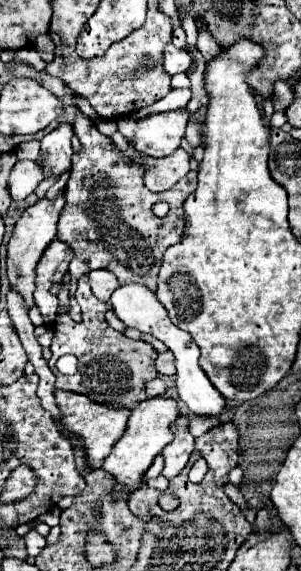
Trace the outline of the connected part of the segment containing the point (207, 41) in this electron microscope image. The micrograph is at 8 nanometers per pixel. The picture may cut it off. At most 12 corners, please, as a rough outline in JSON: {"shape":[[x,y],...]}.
{"shape":[[204,19],[198,21],[198,43],[196,47],[210,61],[216,55],[218,45],[208,31]]}

